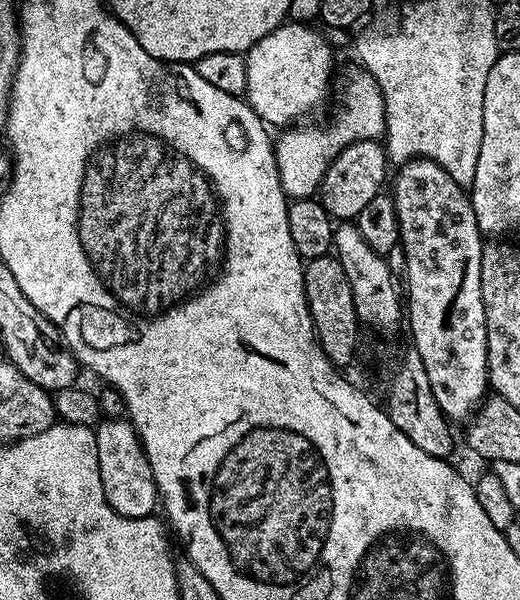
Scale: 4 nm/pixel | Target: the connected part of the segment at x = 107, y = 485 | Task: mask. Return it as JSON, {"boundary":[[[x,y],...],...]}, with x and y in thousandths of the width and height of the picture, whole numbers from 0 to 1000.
{"boundary":[[[202,697],[194,703],[181,720],[188,753],[190,798],[204,835],[213,848],[237,863],[294,860],[306,840],[306,822],[262,715],[242,698]]]}

